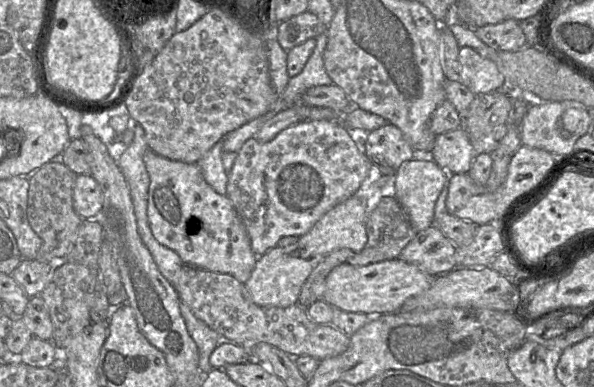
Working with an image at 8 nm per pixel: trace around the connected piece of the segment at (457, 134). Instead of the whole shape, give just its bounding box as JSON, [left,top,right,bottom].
[432,128,480,174]

